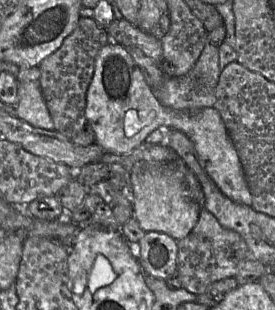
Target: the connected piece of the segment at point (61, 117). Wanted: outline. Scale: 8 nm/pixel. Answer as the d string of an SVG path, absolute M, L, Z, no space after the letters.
M81 17L73 32L59 49L46 57L39 65L40 87L54 123L54 130L70 141L87 124L86 96L92 81L95 61L100 50L112 40L93 18Z

